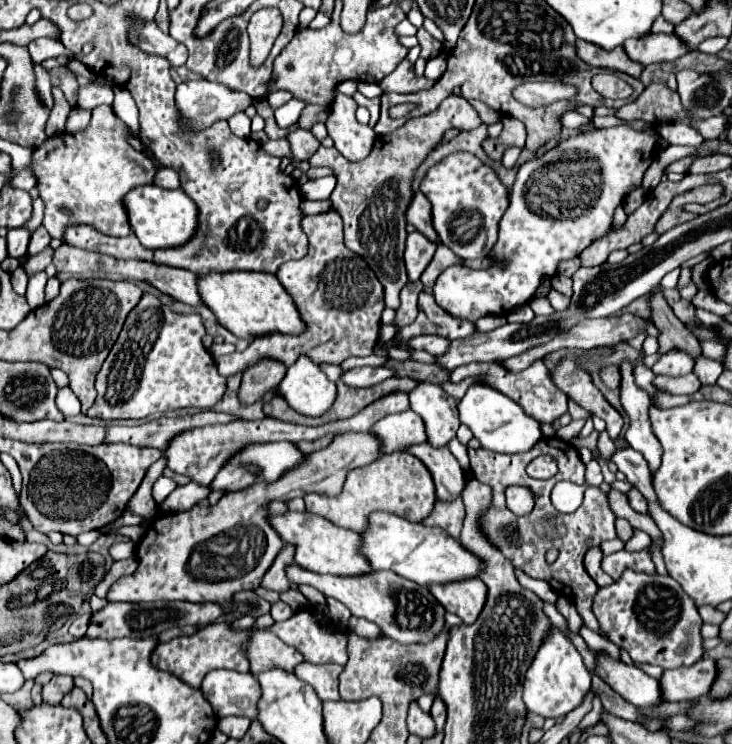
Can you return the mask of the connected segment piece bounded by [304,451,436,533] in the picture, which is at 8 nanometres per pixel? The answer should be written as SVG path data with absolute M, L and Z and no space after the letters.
M392 453L388 457L380 457L380 461L372 461L370 465L352 469L346 477L344 489L338 497L304 497L306 509L314 515L326 517L338 527L352 529L356 533L364 533L368 529L368 517L376 511L394 513L414 523L422 523L436 505L436 491L430 471L422 461L418 461L412 453Z

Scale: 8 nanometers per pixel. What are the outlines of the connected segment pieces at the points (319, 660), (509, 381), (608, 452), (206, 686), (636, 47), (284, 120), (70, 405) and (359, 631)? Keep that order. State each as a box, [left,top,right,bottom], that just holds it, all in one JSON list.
[[268,609,348,665],[450,361,568,423],[598,431,616,461],[202,671,262,721],[624,33,684,67],[274,99,306,129],[56,387,80,417],[348,617,382,639]]

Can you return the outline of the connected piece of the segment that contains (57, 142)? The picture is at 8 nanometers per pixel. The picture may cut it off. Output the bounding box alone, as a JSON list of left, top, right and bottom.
[34,105,154,239]

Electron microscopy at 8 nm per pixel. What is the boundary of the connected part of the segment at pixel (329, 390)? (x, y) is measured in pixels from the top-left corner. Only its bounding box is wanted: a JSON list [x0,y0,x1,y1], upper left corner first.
[280,357,336,417]

